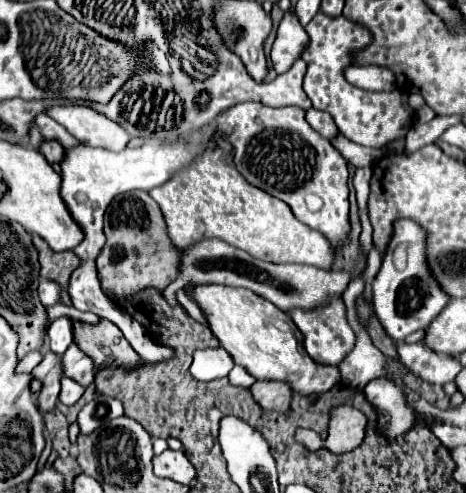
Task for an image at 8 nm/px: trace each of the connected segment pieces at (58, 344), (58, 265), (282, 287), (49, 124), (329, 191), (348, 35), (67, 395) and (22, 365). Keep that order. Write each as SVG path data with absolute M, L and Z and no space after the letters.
M70 317L56 319L48 329L48 339L50 339L50 349L56 355L64 355L64 351L72 343L72 321L70 321Z
M32 235L32 243L40 255L40 277L42 279L48 279L48 281L54 281L60 285L60 291L62 291L62 299L64 303L68 303L68 279L70 279L70 273L74 269L78 269L80 265L80 259L74 255L74 251L62 251L62 253L54 253L46 243L44 239L40 239L38 235Z
M202 239L198 243L192 243L192 247L180 249L180 273L178 277L164 289L164 297L168 297L170 303L176 301L176 291L190 287L190 285L202 285L202 283L218 283L228 287L244 287L260 297L272 301L278 309L290 311L292 307L302 309L314 309L336 295L342 295L350 283L350 271L326 271L310 265L274 265L260 259L254 259L246 251L240 251L222 239Z
M40 113L40 115L36 115L36 119L34 119L34 125L40 129L40 133L42 133L42 137L44 139L54 139L54 141L58 141L64 149L68 149L68 147L74 147L78 141L60 125L60 123L56 123L54 119L50 119L46 113Z
M238 103L232 111L224 111L218 119L220 133L234 147L234 163L242 177L254 187L268 191L276 199L288 203L292 213L304 225L320 231L330 243L342 245L350 233L348 221L348 169L344 157L332 147L328 139L316 133L304 119L304 109L300 107L282 107L272 109L262 103Z
M324 13L314 15L314 19L306 25L306 33L310 41L300 57L308 65L308 71L304 75L304 93L310 97L312 107L328 111L340 133L364 147L380 149L400 137L406 137L414 117L414 109L410 107L406 93L364 91L350 85L344 77L344 71L354 65L354 53L362 51L372 43L372 33L360 23L344 19L344 15L330 17Z
M62 379L62 391L60 391L60 401L64 405L74 405L84 393L84 387L80 387L78 383L72 383L72 379Z
M32 351L22 358L16 368L17 373L31 373L32 370L41 362L43 355L41 351Z

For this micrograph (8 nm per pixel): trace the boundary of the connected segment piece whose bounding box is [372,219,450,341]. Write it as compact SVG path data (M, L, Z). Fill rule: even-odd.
M400 219L400 223L394 223L392 243L388 245L388 251L384 255L382 269L372 283L372 303L374 303L374 311L376 311L380 325L384 327L386 335L392 341L400 341L414 331L426 329L430 325L430 321L448 305L448 301L450 301L448 295L444 295L444 291L440 291L440 285L436 283L436 279L430 277L430 273L426 269L424 229L418 223L412 223L410 219ZM396 245L406 245L408 259L406 259L404 269L394 267L392 251Z

